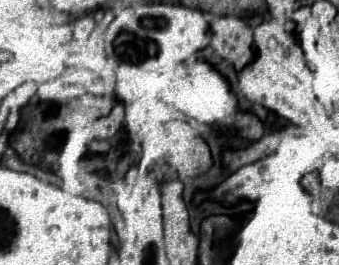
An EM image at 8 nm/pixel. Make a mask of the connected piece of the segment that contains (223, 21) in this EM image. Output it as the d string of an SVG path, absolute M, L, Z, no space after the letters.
M214 17L210 19L210 45L214 51L232 61L236 71L242 71L256 57L254 33L238 17Z

